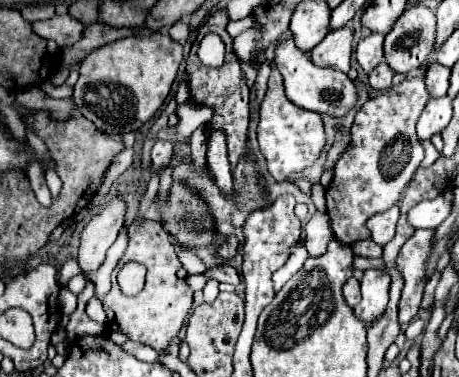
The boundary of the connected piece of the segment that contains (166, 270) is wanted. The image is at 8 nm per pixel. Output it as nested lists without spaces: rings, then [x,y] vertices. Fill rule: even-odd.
[[[145,220],[143,224],[131,224],[129,226],[129,246],[123,254],[123,258],[117,262],[113,274],[111,274],[111,290],[103,296],[103,308],[107,314],[105,326],[109,330],[123,332],[129,340],[147,344],[155,348],[159,354],[169,348],[169,344],[179,336],[179,330],[183,328],[191,308],[193,308],[193,290],[189,284],[181,278],[177,278],[177,270],[181,268],[179,256],[167,236],[167,232],[161,228],[155,220]],[[127,262],[139,262],[147,266],[147,278],[145,288],[137,296],[125,296],[119,290],[117,284],[117,272]]]

